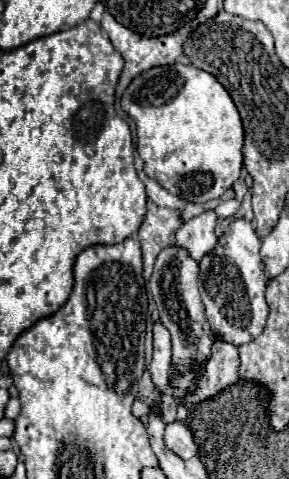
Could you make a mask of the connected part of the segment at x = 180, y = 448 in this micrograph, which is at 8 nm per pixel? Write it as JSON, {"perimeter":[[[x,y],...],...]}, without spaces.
{"perimeter":[[[184,422],[168,424],[166,434],[164,434],[164,442],[182,460],[188,460],[198,452],[198,446],[194,444],[194,436],[192,436],[190,428]]]}

